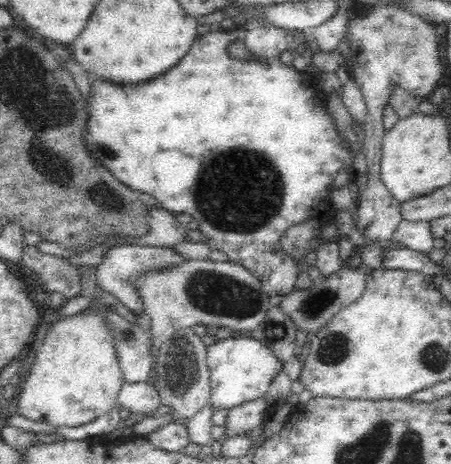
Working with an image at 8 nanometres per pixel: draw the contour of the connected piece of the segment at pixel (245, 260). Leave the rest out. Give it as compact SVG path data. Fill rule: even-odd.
M251 17L245 25L236 26L230 30L198 34L189 52L185 54L185 58L181 58L171 70L167 70L151 80L137 82L137 84L117 84L103 78L93 78L89 82L89 96L84 99L85 107L87 107L87 124L85 124L85 132L81 138L91 157L95 158L101 167L105 167L117 181L130 189L149 193L157 203L161 204L163 209L170 213L190 214L193 220L199 223L201 233L209 239L211 250L223 251L232 264L243 266L261 282L262 289L268 295L289 294L295 289L298 277L298 268L294 258L282 252L280 239L283 234L294 225L307 220L317 220L319 214L329 212L329 208L331 208L330 184L333 183L333 179L341 168L352 166L354 159L354 152L348 152L347 145L345 145L343 137L340 137L336 123L333 123L323 102L317 98L315 92L311 92L311 88L303 86L301 71L295 69L294 66L289 67L281 63L279 55L285 50L291 51L290 42L287 42L287 31L273 26L269 22ZM235 40L241 40L245 46L254 49L255 60L247 62L231 58L227 54L227 46Z

